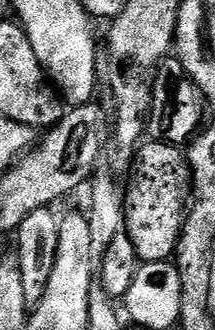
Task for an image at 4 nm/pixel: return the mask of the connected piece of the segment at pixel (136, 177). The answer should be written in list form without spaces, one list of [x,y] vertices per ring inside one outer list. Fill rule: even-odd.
[[[149,140],[137,148],[128,175],[128,185],[126,181],[123,190],[123,232],[130,235],[130,243],[134,243],[141,262],[169,260],[184,230],[186,202],[190,197],[188,158],[177,146]]]

